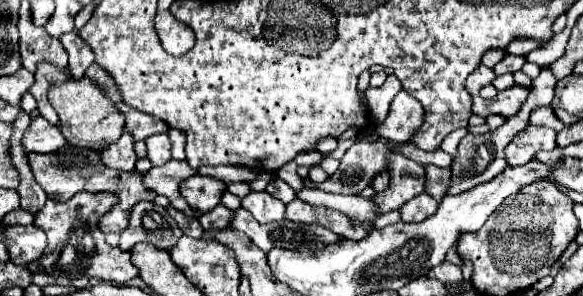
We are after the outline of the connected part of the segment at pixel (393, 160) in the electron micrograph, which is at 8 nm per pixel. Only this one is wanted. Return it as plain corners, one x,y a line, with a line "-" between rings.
390,154
388,160
388,172
390,172
390,184
386,192
374,194
374,202
378,204
380,214
398,210
404,202
414,198
424,188
424,168
418,162
412,162
406,156

